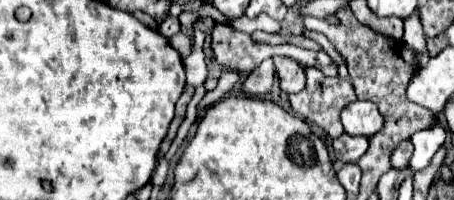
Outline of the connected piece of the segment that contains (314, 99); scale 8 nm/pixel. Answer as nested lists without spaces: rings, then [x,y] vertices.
[[[304,31],[304,35],[310,37],[310,39],[314,39],[314,41],[318,41],[321,48],[336,61],[336,65],[338,65],[338,77],[324,77],[320,71],[306,71],[306,87],[304,87],[300,93],[296,93],[296,95],[290,95],[290,105],[292,105],[294,113],[298,113],[300,117],[304,117],[304,119],[308,119],[308,121],[314,121],[314,123],[320,125],[330,137],[336,139],[336,137],[340,137],[340,133],[344,131],[344,127],[342,127],[342,123],[340,123],[340,111],[342,111],[348,103],[352,103],[352,101],[356,99],[356,93],[354,93],[352,83],[346,81],[346,79],[348,79],[346,63],[344,63],[344,59],[342,59],[341,55],[336,52],[334,45],[332,45],[322,33],[316,33],[316,31]]]

